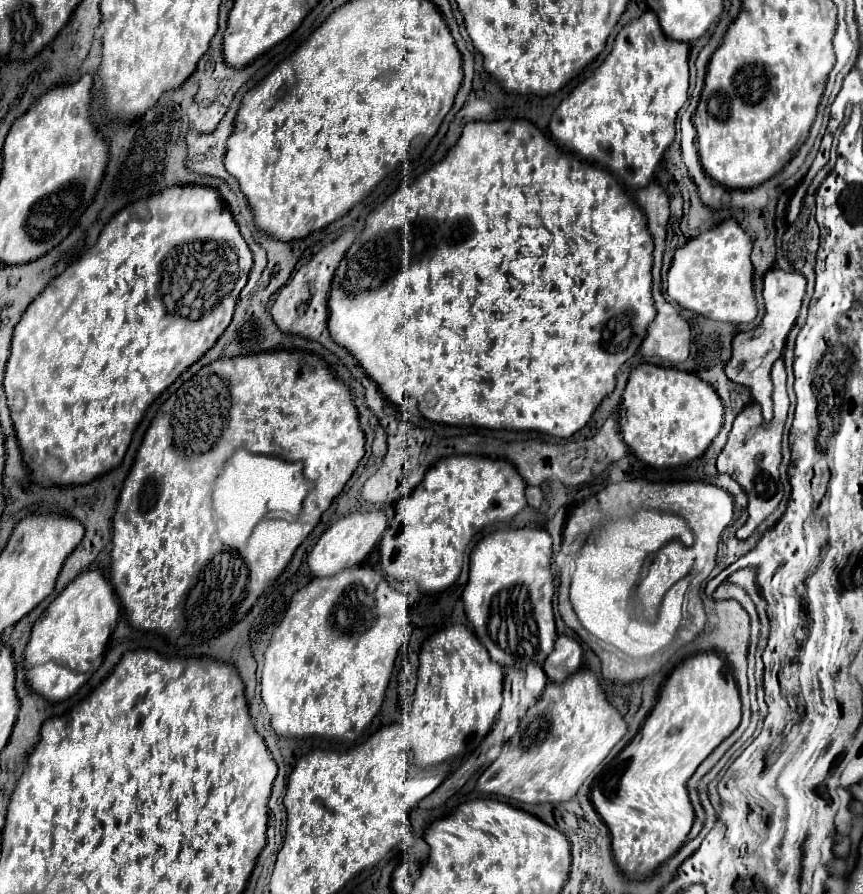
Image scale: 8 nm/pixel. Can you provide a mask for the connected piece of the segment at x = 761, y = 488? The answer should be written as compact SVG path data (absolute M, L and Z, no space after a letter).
M778 360L772 366L772 382L774 382L774 392L772 392L772 400L774 400L774 420L768 428L762 426L762 412L758 404L750 404L746 406L746 410L742 410L738 414L738 418L734 420L730 438L724 446L724 450L718 456L718 470L730 474L748 494L748 520L746 524L736 532L738 540L746 540L760 522L764 522L780 504L782 500L782 484L780 484L780 442L782 442L782 430L784 430L784 422L786 422L786 414L788 414L788 394L786 394L786 370L784 370L784 362Z

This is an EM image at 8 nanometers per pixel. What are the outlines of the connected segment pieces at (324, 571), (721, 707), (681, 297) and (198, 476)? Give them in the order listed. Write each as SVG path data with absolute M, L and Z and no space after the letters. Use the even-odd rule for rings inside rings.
M382 510L372 512L354 512L348 516L338 518L316 542L312 552L308 554L308 566L312 576L332 576L340 570L358 566L364 562L364 558L372 552L372 548L380 542L382 534L386 530L386 514Z
M702 652L682 662L664 682L658 702L648 714L640 732L604 768L604 772L596 776L592 784L590 802L604 818L604 824L612 834L612 852L618 868L626 876L650 878L662 862L678 852L692 828L694 810L688 798L686 782L702 760L706 760L712 750L740 724L740 694L732 676L724 668L726 662L714 652Z
M726 220L716 228L702 232L674 252L674 260L668 270L668 296L682 308L718 322L752 322L758 310L752 294L754 270L750 252L750 236L738 226L736 220Z
M272 350L222 358L204 366L160 406L138 448L130 478L124 480L118 508L112 518L110 582L130 626L140 630L162 630L168 636L168 642L176 646L202 644L230 630L248 614L264 588L284 572L296 548L318 524L322 512L326 512L332 500L342 492L362 456L364 432L358 424L350 388L334 378L320 356L300 350ZM240 446L250 448L254 454L274 454L290 462L302 460L304 474L314 482L314 490L304 500L304 508L296 522L262 520L254 528L246 550L234 554L218 536L218 520L212 510L212 484L222 464Z

